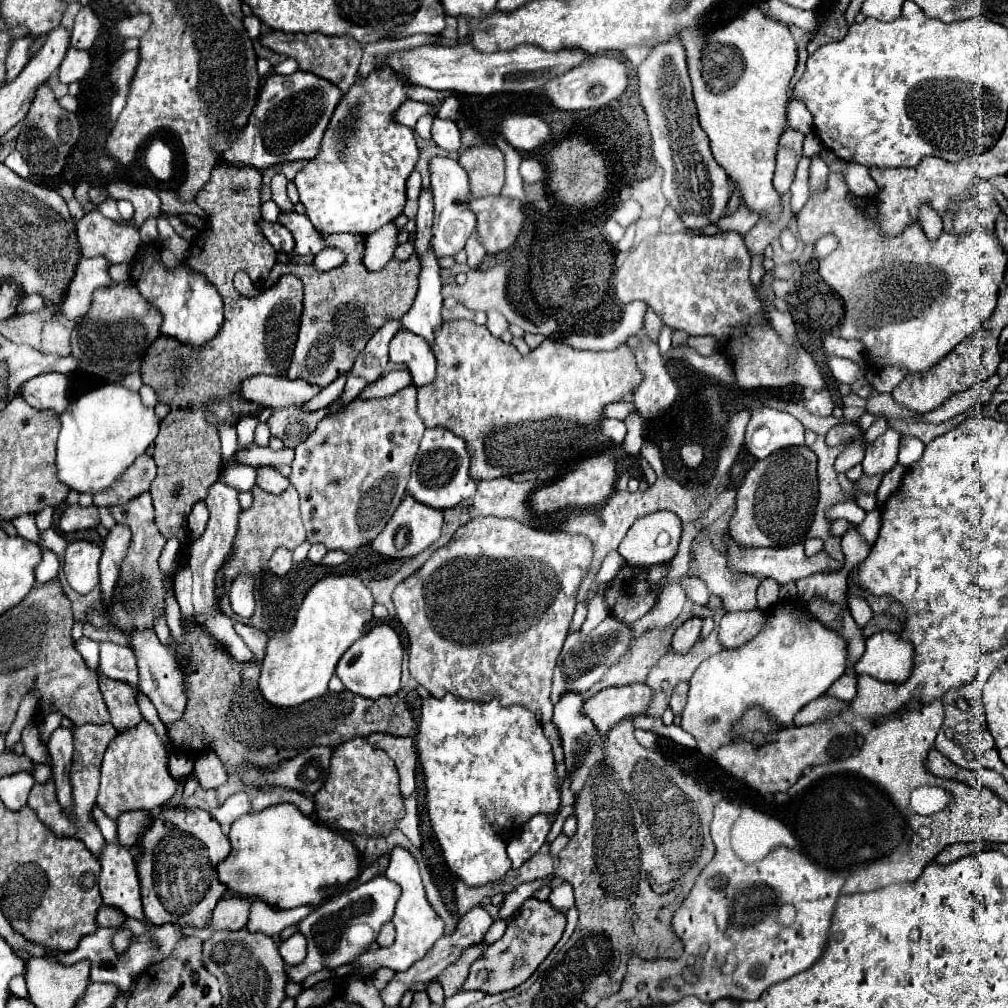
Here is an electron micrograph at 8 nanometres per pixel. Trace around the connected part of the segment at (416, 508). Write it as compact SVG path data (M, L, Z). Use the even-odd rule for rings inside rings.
M406 495L398 505L398 509L394 511L394 517L390 517L382 533L372 541L372 547L376 553L392 559L410 559L428 549L440 537L440 529L442 529L442 511L422 505L414 501L414 497Z

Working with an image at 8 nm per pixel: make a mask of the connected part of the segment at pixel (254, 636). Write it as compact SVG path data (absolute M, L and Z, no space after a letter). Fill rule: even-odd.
M234 623L234 629L236 629L236 633L246 641L246 645L250 647L250 651L254 653L254 659L262 661L264 655L266 655L266 645L268 645L270 633L258 631L258 629L248 627L248 625L242 625L242 623Z

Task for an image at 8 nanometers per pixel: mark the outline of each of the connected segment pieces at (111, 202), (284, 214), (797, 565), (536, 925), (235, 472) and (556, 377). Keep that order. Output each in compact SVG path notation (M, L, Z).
M108 198L106 201L101 203L99 205L99 211L107 218L112 219L113 221L116 221L120 224L131 226L135 229L138 229L138 227L134 227L132 223L130 223L130 219L125 220L122 218L120 213L118 212L118 209L116 207L116 200L112 198Z
M280 211L278 223L288 227L288 231L296 241L296 253L292 255L308 255L324 249L324 243L320 241L318 233L314 231L314 225L306 215L300 215L296 211Z
M728 539L728 551L726 551L726 559L728 559L728 571L732 573L740 573L740 575L750 575L750 577L758 577L758 579L766 579L772 577L774 581L778 581L780 585L788 583L788 581L798 581L802 577L808 577L812 573L818 571L832 571L832 569L840 569L838 563L834 563L826 551L814 555L814 557L806 557L802 545L792 545L792 547L742 547L738 545L734 539Z
M536 897L526 899L520 907L520 913L514 919L510 919L502 939L492 943L482 955L482 961L476 961L470 967L470 975L462 985L462 991L478 989L484 993L502 993L518 987L548 957L548 953L560 941L564 927L566 927L566 915L562 911L554 909L548 901L538 901Z
M238 465L238 467L230 467L226 471L222 471L220 481L224 481L226 485L238 489L238 491L250 491L256 485L256 477L258 477L258 469L260 467L252 467L252 465Z
M444 321L436 333L434 355L438 359L438 375L432 385L418 389L418 413L426 427L442 425L466 441L472 463L470 477L476 481L496 477L522 481L530 475L538 485L554 481L568 465L574 465L610 443L610 439L604 439L596 429L604 405L620 401L642 381L628 345L612 351L582 351L560 341L544 339L540 347L522 357L512 343L504 343L494 337L488 327L480 327L472 321Z

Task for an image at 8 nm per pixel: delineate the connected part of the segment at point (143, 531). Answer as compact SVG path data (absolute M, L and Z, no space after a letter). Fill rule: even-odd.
M150 493L138 495L134 501L128 501L126 505L112 505L108 507L110 515L116 519L116 523L126 525L132 531L132 543L128 549L128 557L122 563L118 591L114 595L114 607L112 607L112 623L116 623L122 631L134 631L152 627L154 619L160 611L164 611L164 575L158 569L158 555L166 543L166 539L158 533L154 525L154 507Z

